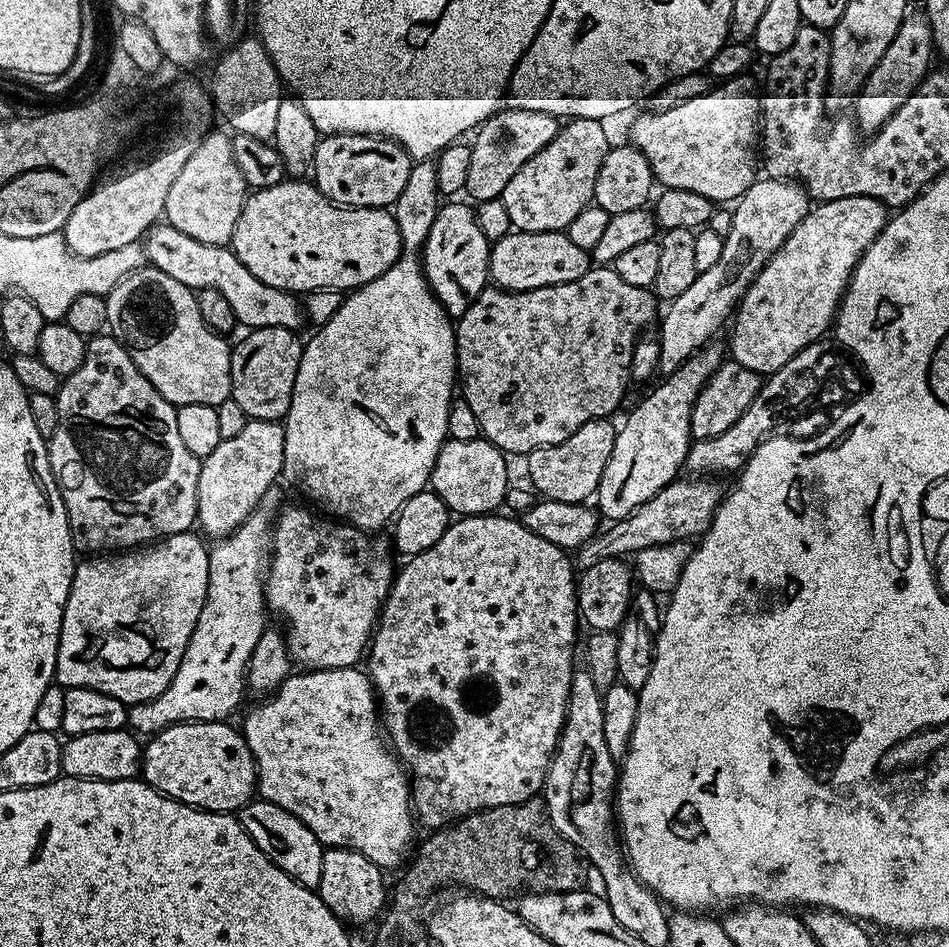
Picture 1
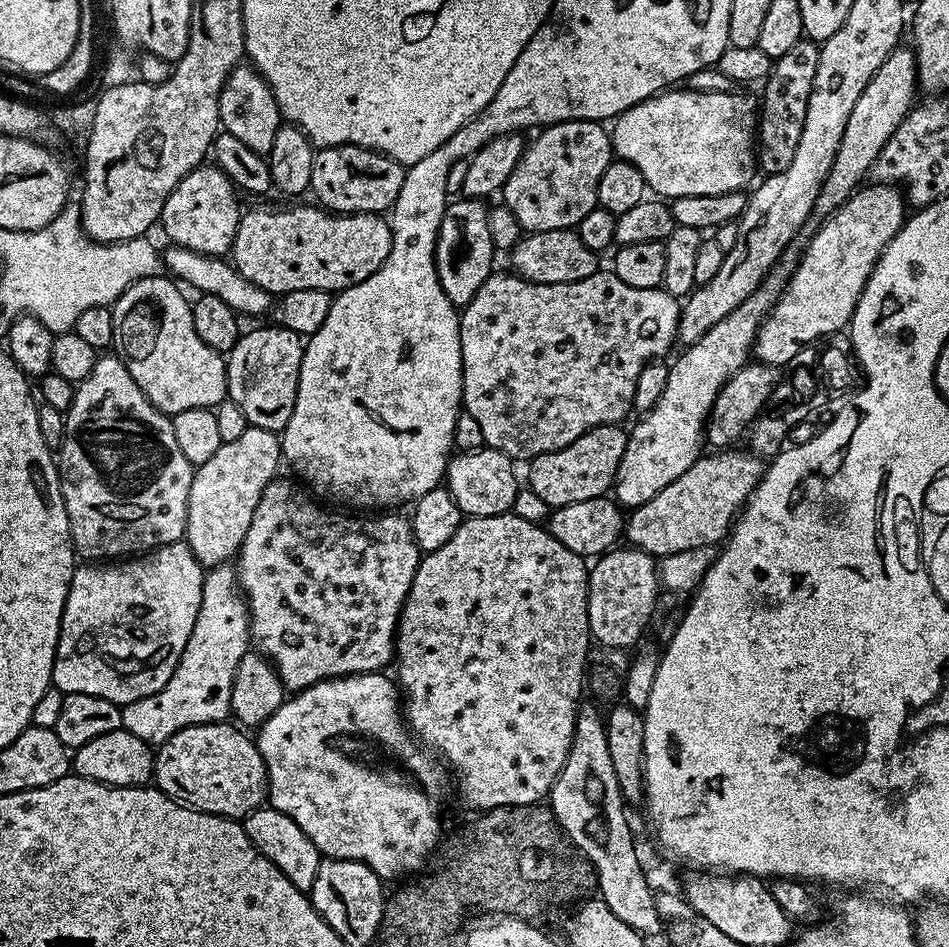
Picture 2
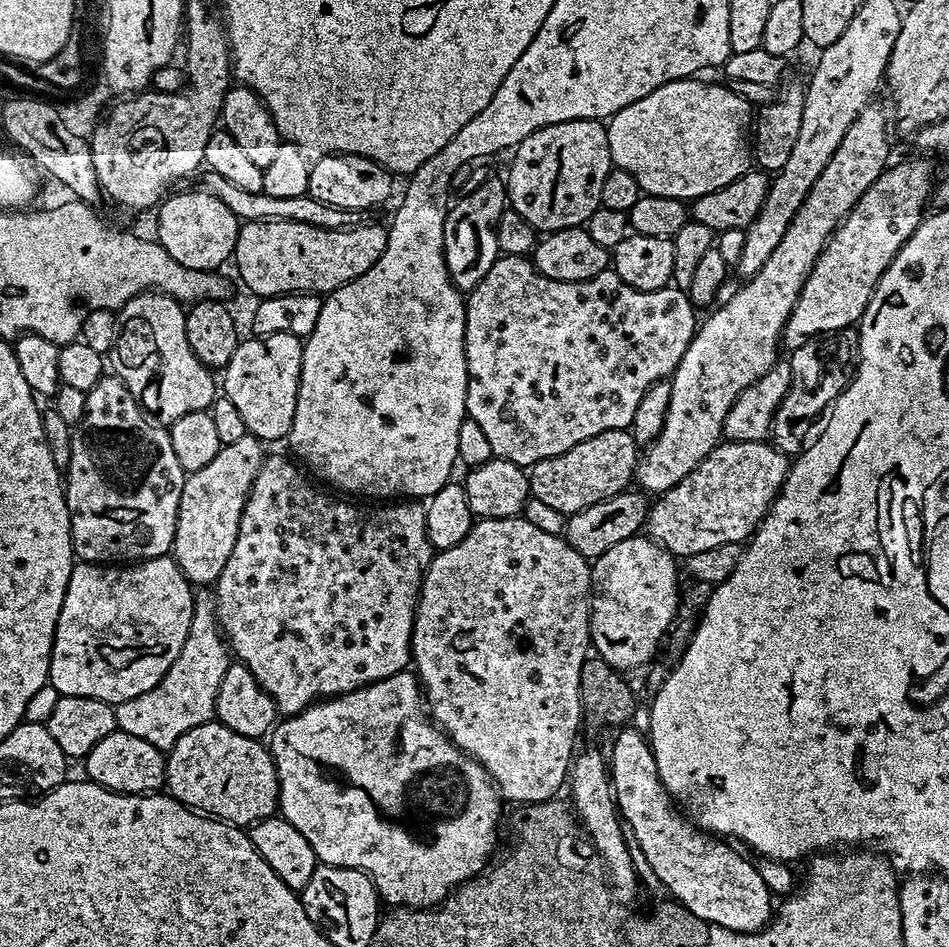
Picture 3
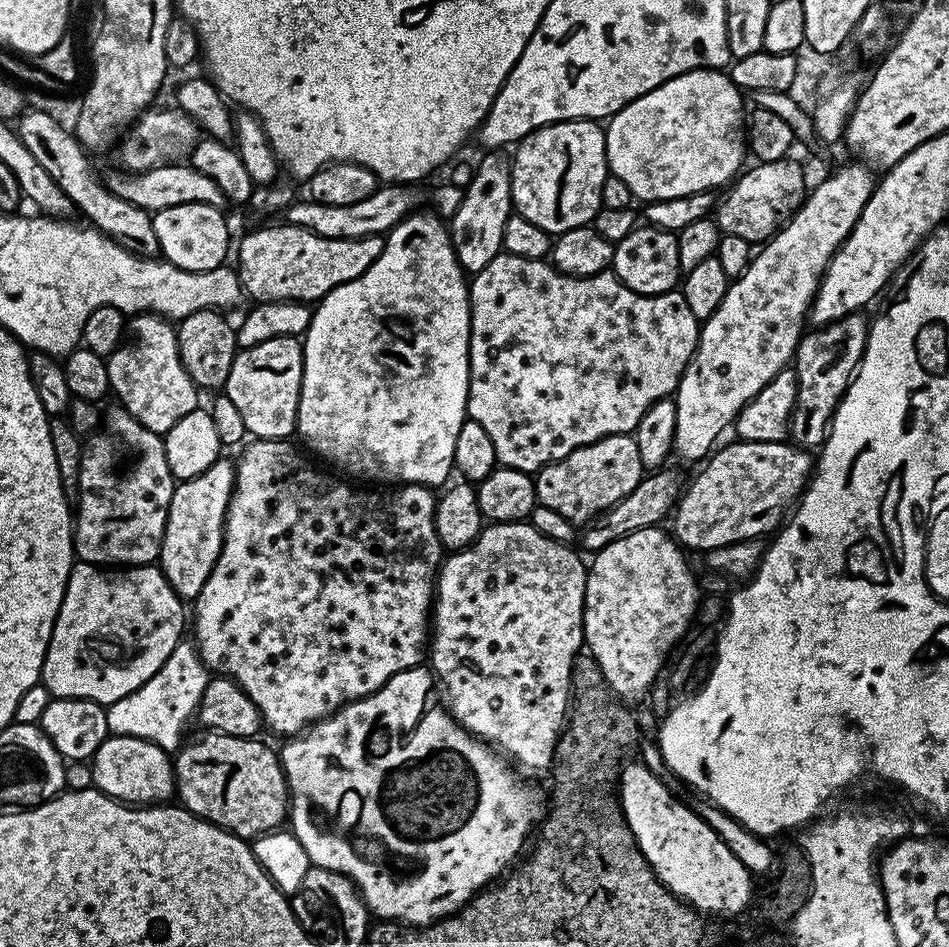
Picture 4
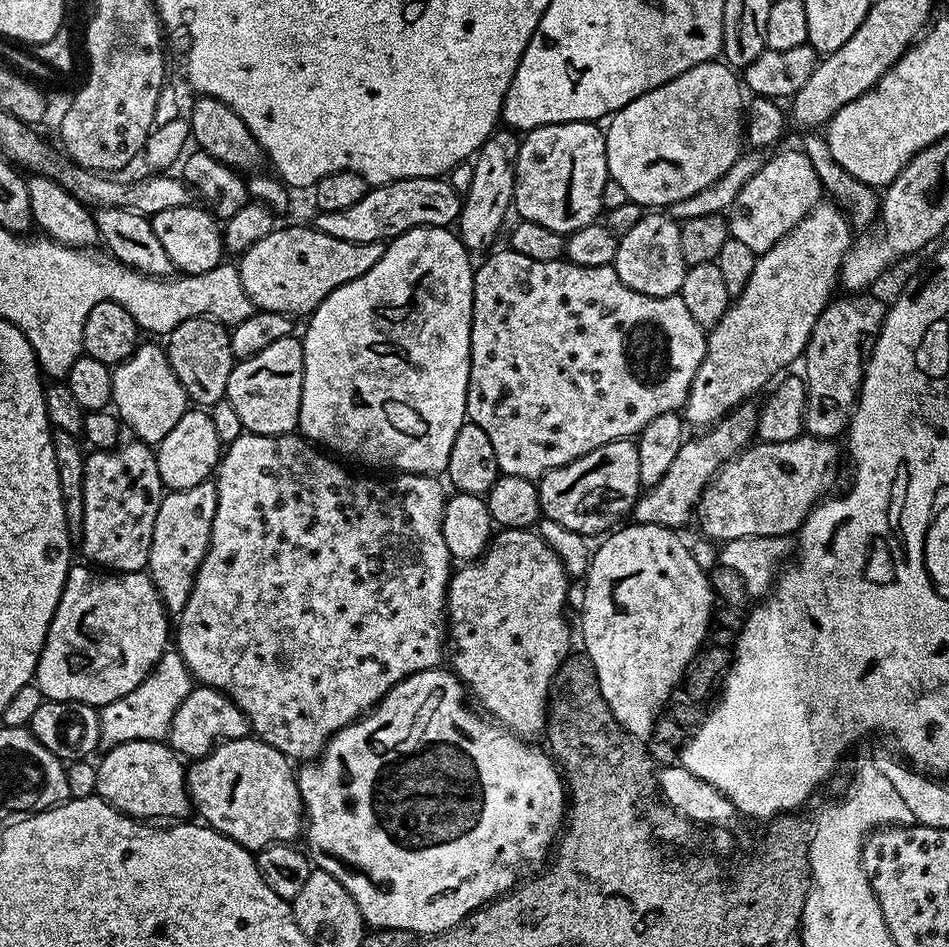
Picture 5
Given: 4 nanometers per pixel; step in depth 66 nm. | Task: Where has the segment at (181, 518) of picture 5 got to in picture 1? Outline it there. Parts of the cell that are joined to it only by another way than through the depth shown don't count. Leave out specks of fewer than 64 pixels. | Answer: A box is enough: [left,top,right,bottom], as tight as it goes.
[196,420,284,538]

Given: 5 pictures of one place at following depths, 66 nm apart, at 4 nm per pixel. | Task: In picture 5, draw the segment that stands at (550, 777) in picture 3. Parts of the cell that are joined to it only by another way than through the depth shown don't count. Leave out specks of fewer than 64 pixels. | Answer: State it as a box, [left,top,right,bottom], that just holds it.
[446,528,570,738]

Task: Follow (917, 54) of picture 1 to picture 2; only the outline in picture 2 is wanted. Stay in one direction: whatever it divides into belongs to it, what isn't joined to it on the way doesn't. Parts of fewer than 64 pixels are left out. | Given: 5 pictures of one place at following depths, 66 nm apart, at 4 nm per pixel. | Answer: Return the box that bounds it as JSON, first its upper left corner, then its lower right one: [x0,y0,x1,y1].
[814,46,918,218]

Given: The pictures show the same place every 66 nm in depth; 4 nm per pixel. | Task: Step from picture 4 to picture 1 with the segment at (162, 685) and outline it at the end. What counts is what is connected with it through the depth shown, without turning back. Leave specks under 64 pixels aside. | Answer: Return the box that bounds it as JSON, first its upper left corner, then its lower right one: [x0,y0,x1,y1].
[128,490,281,734]

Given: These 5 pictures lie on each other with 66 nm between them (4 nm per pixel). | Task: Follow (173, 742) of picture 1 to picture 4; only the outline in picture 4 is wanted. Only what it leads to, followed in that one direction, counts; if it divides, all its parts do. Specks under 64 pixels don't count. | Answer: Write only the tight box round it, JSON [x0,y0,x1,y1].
[175,730,290,838]

